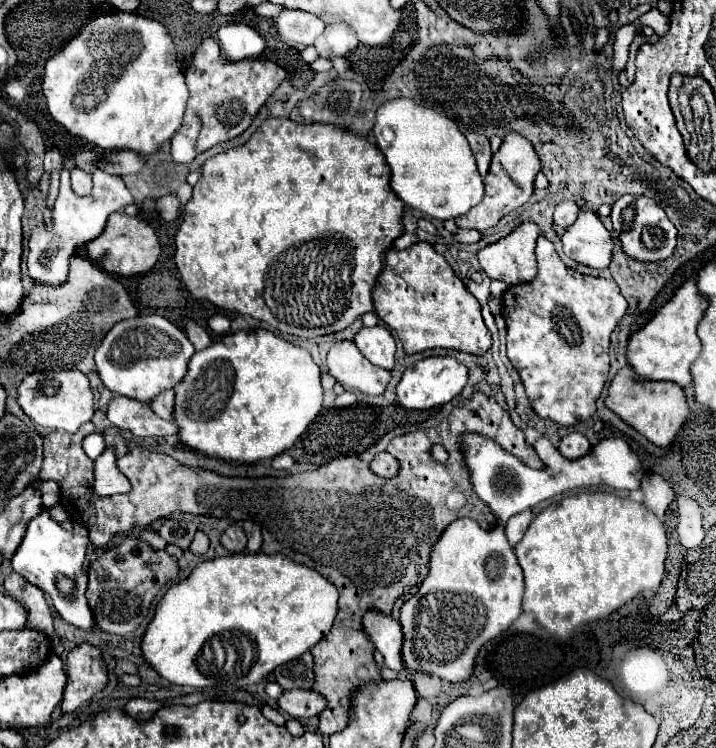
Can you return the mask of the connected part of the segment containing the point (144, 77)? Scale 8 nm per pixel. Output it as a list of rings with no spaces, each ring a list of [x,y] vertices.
[[[124,12],[100,14],[84,24],[84,28],[44,64],[42,94],[54,124],[64,126],[70,134],[104,150],[120,148],[140,156],[150,156],[164,142],[170,142],[182,124],[188,100],[188,88],[176,62],[176,46],[168,30],[152,18]]]

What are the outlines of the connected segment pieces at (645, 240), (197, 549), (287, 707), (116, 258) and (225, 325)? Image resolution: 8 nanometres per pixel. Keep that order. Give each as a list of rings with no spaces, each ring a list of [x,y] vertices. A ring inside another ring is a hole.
[[[624,194],[616,200],[612,206],[612,224],[618,230],[620,242],[624,246],[624,252],[636,260],[644,262],[660,262],[672,256],[674,246],[676,246],[676,228],[664,214],[664,210],[650,198],[646,196],[634,196],[634,194]]]
[[[196,532],[196,536],[194,536],[194,540],[192,540],[192,544],[190,544],[188,550],[192,554],[204,554],[208,550],[208,544],[210,544],[208,536],[204,532]]]
[[[304,688],[282,692],[276,704],[278,710],[286,712],[292,718],[314,718],[320,716],[320,712],[324,712],[326,708],[326,700],[324,696],[320,696],[320,692],[304,690]]]
[[[114,212],[106,222],[104,232],[96,240],[88,242],[86,250],[88,250],[88,256],[96,260],[106,272],[122,274],[122,276],[146,274],[150,268],[154,268],[160,256],[158,236],[148,226],[148,222],[144,222],[138,216],[128,216],[126,212]]]
[[[216,314],[216,316],[212,316],[208,320],[208,326],[210,326],[210,330],[214,334],[226,334],[228,328],[230,328],[230,320],[226,316],[222,316],[222,314]]]

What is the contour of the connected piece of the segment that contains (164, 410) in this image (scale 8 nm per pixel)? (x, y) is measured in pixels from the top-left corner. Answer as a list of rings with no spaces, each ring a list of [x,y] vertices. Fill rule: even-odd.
[[[162,392],[160,396],[156,396],[156,400],[148,402],[150,408],[164,420],[172,420],[172,406],[174,406],[174,392]]]

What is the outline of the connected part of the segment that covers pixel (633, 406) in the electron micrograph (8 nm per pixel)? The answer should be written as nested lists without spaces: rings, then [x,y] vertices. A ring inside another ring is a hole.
[[[630,366],[622,368],[612,380],[608,396],[606,396],[606,406],[612,412],[616,412],[622,420],[626,420],[634,430],[644,434],[656,446],[668,446],[674,440],[676,432],[682,428],[684,418],[688,416],[686,396],[678,384],[654,382],[654,380],[638,382]]]

